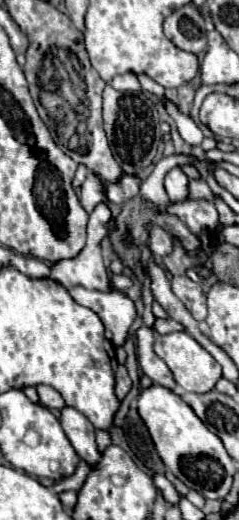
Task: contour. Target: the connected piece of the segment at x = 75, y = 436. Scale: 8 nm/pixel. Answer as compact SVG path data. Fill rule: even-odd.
M65 406L61 410L59 422L61 422L71 446L79 454L79 458L83 458L89 466L95 466L99 462L99 452L97 452L97 444L95 444L93 424L79 410L75 410L71 406Z

